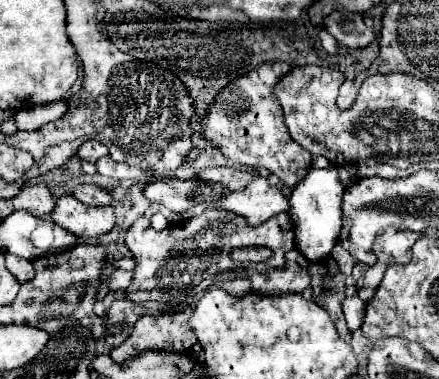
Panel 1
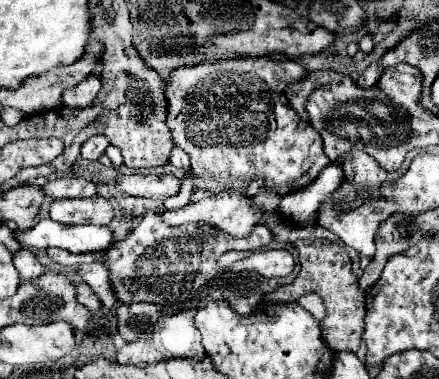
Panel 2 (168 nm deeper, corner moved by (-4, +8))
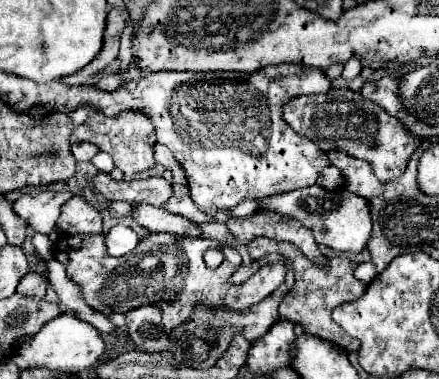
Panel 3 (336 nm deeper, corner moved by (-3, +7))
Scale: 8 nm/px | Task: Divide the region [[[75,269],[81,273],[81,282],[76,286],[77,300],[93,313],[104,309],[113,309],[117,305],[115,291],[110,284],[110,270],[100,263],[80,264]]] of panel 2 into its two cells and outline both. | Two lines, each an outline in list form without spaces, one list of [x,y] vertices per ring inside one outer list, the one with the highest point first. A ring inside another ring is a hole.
[[[100,263],[80,264],[75,269],[81,273],[81,280],[87,282],[93,292],[99,295],[104,309],[113,309],[117,305],[115,291],[110,284],[110,270]]]
[[[81,280],[79,284],[76,286],[76,294],[77,300],[79,300],[80,304],[83,304],[86,308],[89,308],[93,313],[98,313],[98,311],[103,309],[103,304],[101,299],[99,299],[99,295],[93,292],[91,286]]]

